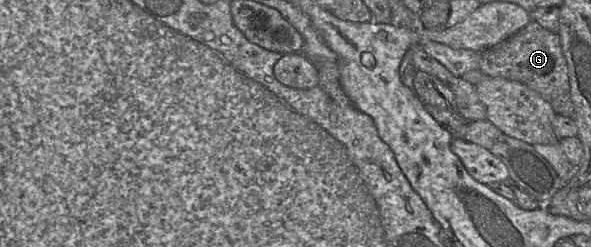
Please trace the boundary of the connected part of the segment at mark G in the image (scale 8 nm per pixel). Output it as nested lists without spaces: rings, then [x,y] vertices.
[[[531,20],[518,33],[482,51],[479,70],[488,77],[504,78],[526,85],[547,101],[556,114],[573,118],[568,67],[560,37],[557,32],[543,28],[536,21]]]

